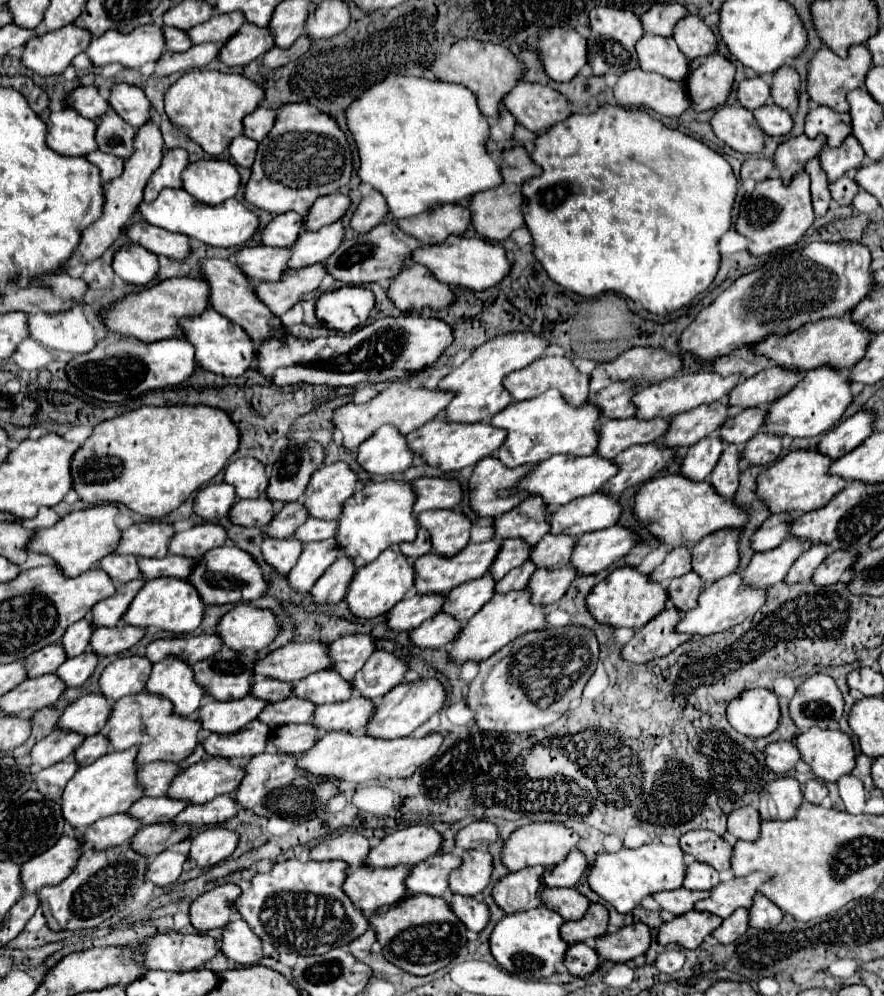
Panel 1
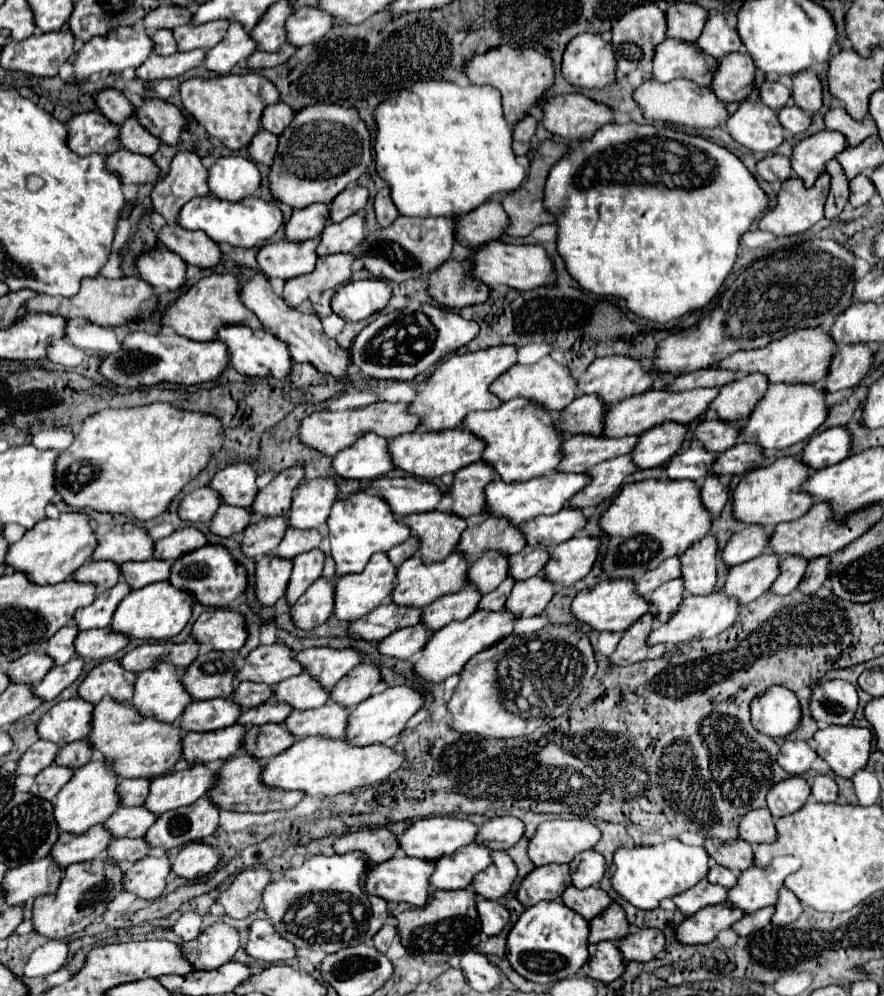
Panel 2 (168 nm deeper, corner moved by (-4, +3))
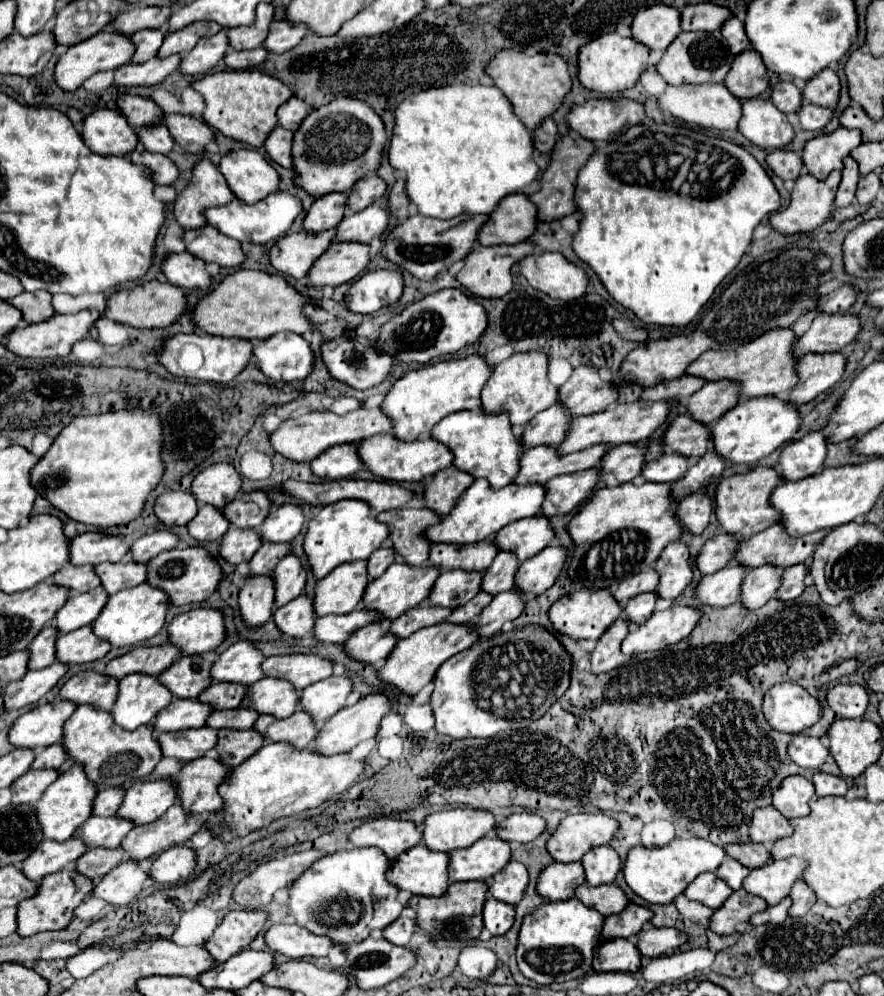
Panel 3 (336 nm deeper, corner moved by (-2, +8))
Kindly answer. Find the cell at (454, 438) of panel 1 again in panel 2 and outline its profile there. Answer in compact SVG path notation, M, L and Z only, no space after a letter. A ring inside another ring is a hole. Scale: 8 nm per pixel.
M451 429L451 431L413 431L407 435L399 435L395 439L389 439L389 455L395 469L401 469L409 475L423 477L427 481L437 479L445 473L457 473L459 469L477 463L483 453L483 441L479 441L475 435L467 433L465 429Z

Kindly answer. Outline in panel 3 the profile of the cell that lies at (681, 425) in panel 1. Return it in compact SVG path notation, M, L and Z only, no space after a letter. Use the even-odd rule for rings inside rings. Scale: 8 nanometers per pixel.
M619 444L613 446L601 460L603 472L613 472L615 478L623 482L631 482L635 476L641 474L645 464L645 452L649 450L647 444Z

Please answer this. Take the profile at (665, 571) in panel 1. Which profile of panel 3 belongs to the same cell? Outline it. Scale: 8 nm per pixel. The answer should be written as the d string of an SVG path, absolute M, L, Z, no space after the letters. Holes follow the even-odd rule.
M655 570L641 572L641 574L635 574L635 576L623 580L619 584L619 588L613 592L613 596L619 600L619 604L625 606L633 596L637 596L641 592L657 590L657 584L659 584L659 574Z

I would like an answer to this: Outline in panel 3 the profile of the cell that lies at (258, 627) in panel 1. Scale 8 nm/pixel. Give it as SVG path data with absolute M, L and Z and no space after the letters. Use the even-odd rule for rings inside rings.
M195 608L195 610L183 612L177 618L173 618L173 622L169 624L169 642L179 646L187 656L215 650L225 638L227 638L227 628L223 622L223 612L213 608Z

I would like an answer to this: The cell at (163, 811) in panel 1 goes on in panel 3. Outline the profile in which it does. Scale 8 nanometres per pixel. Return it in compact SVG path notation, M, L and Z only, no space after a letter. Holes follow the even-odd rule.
M91 816L83 826L77 836L81 836L87 846L103 846L103 848L115 848L121 844L121 840L129 834L133 828L133 822L119 818L119 816Z

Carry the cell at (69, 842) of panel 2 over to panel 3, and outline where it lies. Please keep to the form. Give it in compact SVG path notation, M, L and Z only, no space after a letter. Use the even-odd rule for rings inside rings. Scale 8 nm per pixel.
M73 838L67 842L43 840L33 852L33 856L25 860L23 872L31 880L41 882L47 874L73 866L85 852L87 852L87 844L83 838Z

